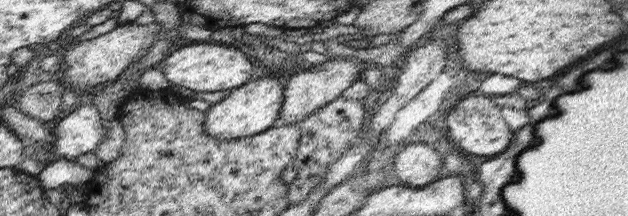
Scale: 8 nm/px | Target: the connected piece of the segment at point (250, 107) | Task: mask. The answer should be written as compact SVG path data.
M274 75L249 81L241 87L233 88L229 96L212 104L207 111L205 134L219 141L230 138L245 139L251 135L261 134L278 121L283 100L284 88Z

